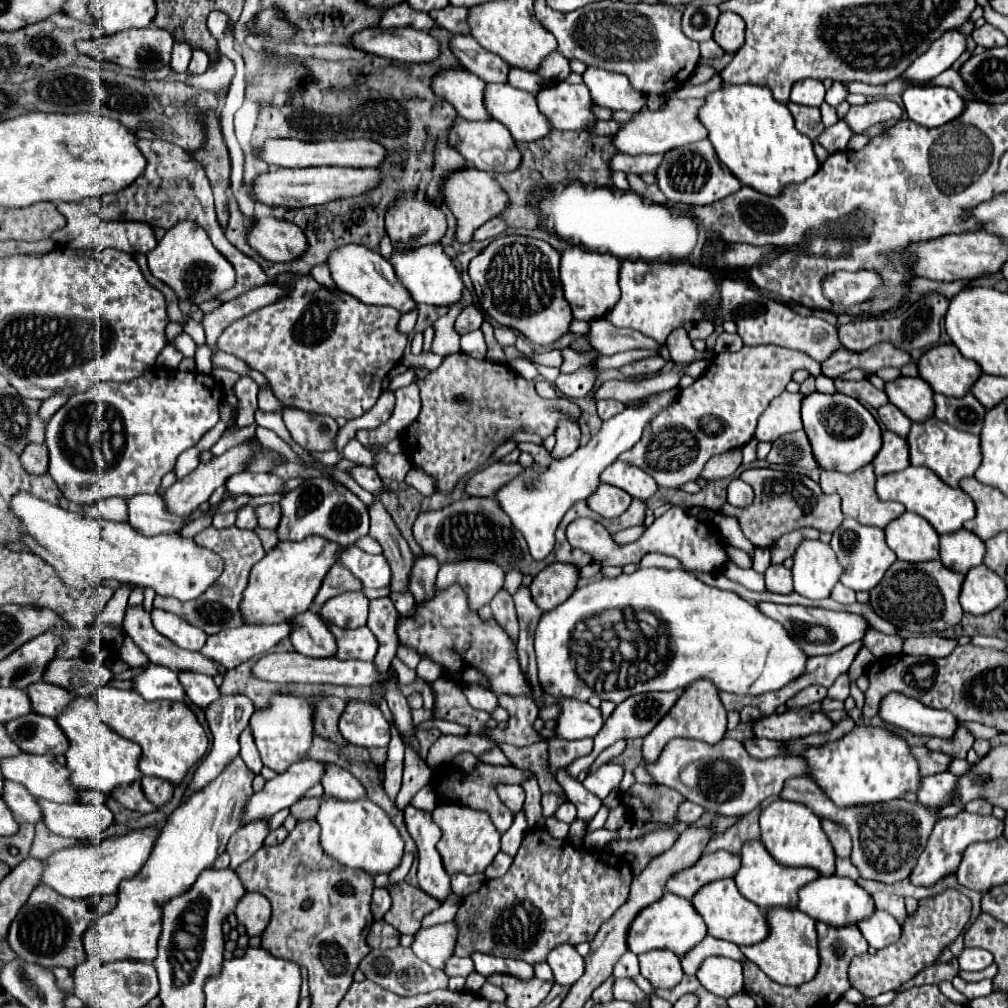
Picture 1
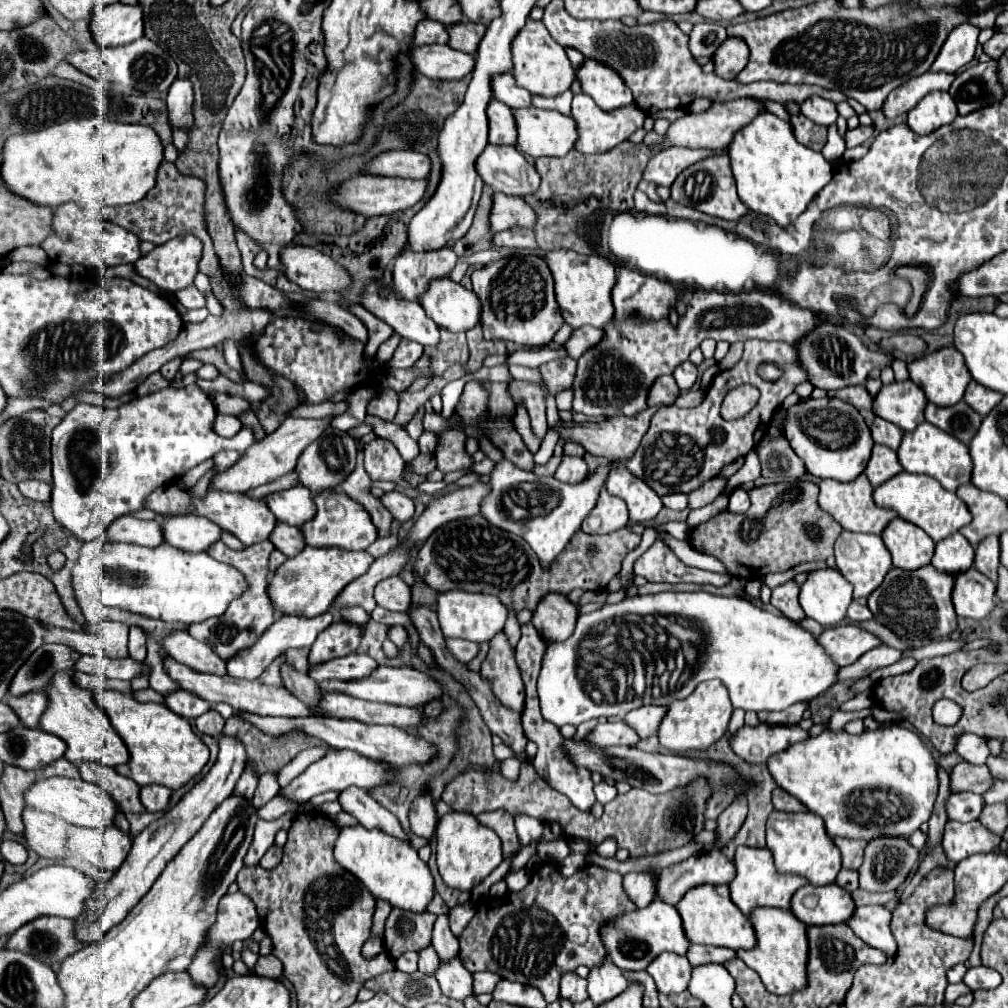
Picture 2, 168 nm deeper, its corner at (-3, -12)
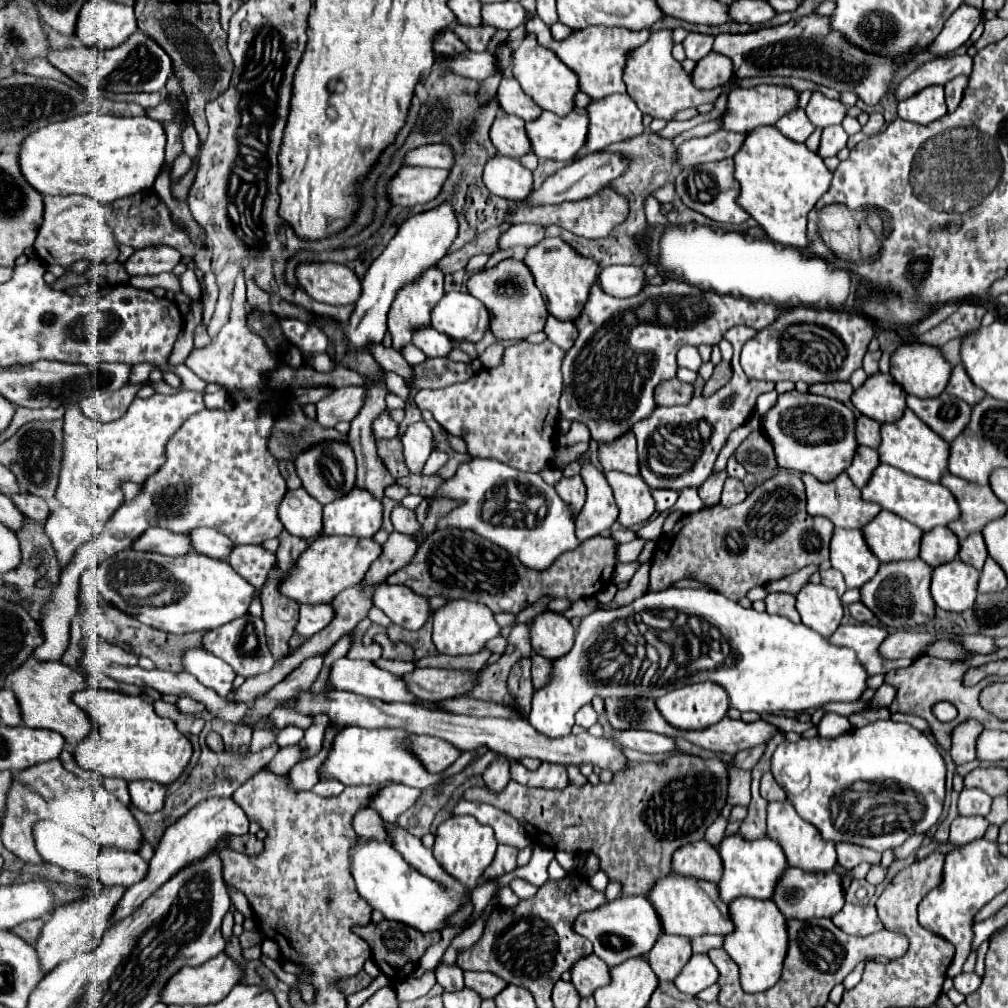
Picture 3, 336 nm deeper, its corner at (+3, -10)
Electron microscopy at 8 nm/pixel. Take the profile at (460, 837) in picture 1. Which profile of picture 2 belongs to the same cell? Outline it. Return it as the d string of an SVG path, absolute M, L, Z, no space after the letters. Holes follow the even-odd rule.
M450 812L440 818L436 828L436 858L438 870L446 886L456 890L472 890L480 884L500 862L502 862L502 842L494 830L482 826L476 816L464 812Z

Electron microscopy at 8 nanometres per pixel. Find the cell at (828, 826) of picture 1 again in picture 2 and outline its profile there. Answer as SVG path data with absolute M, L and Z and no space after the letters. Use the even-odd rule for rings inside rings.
M834 838L834 844L838 846L838 850L842 854L842 868L858 870L862 864L862 854L864 854L866 842L852 840L852 838Z

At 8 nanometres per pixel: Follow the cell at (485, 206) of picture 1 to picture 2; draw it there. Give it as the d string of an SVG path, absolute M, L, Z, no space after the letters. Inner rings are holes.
M494 194L494 210L490 210L490 230L502 232L512 226L532 228L536 222L534 210L518 196Z

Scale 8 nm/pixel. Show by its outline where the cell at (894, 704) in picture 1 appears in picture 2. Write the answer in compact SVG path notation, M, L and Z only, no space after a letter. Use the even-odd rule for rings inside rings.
M960 734L958 736L958 746L954 750L958 756L962 756L962 760L970 762L970 764L984 764L986 758L990 756L986 740L976 736L976 734Z

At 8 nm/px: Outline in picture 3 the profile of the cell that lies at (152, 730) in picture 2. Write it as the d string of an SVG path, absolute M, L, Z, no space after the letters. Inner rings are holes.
M96 686L74 692L72 702L92 720L92 732L72 750L76 764L82 768L102 776L122 778L126 782L144 778L164 786L172 784L186 768L192 756L192 744L184 734L178 732L172 720L160 718L150 702Z

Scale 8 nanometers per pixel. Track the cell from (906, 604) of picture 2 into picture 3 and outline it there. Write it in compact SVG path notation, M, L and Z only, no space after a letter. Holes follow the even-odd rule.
M920 558L880 564L876 576L860 588L862 602L874 612L880 624L890 632L926 624L928 620L934 618L934 608L936 608L930 596L930 578L932 578L932 566L928 566Z

